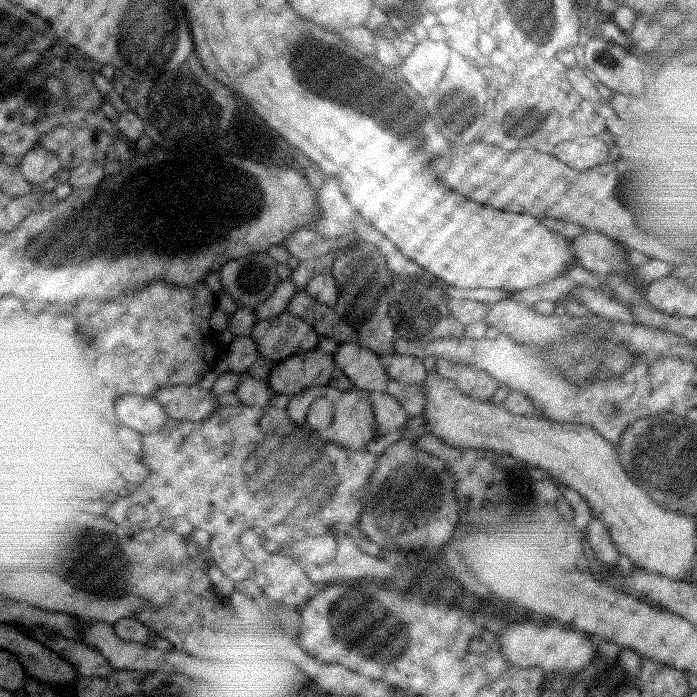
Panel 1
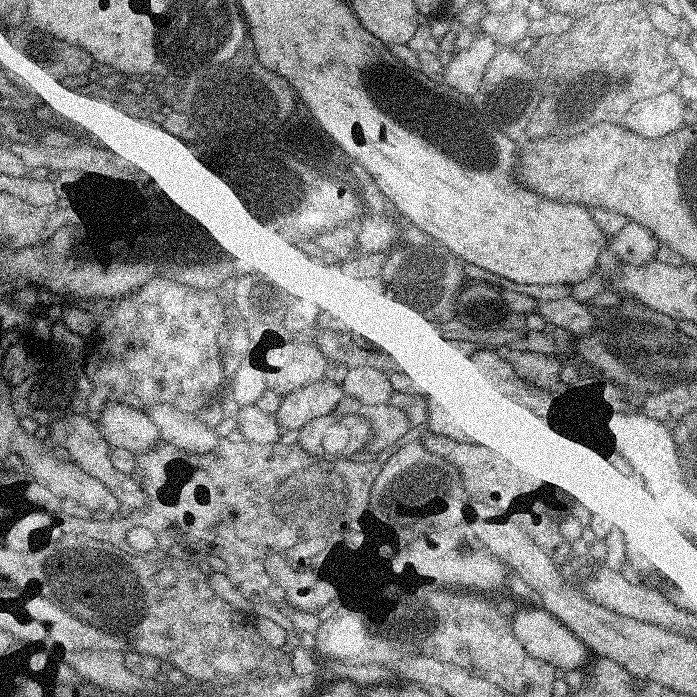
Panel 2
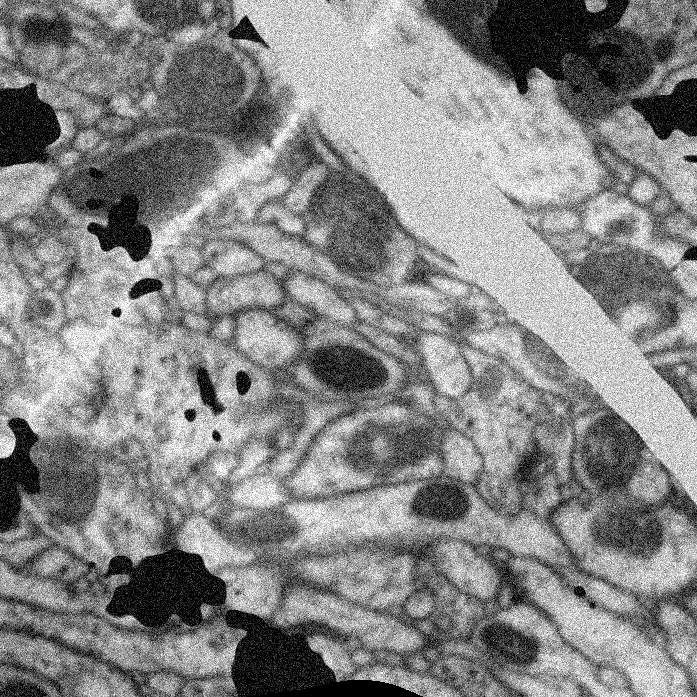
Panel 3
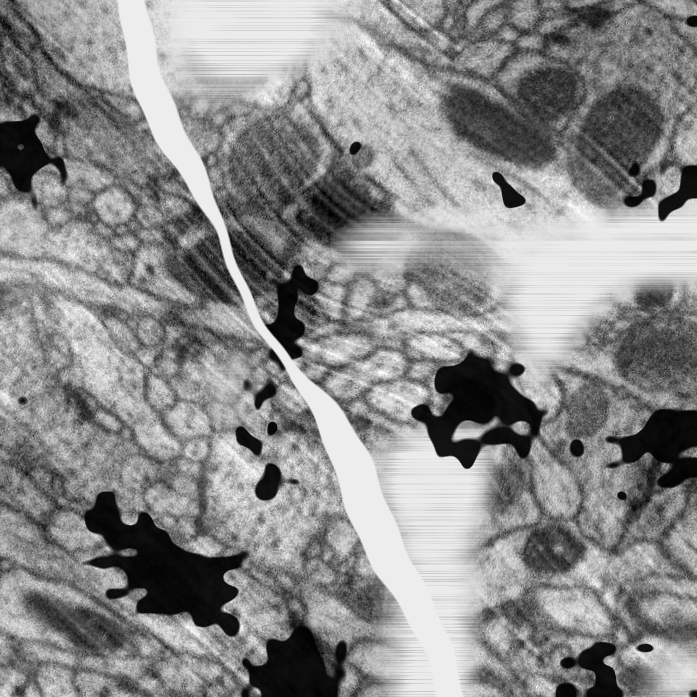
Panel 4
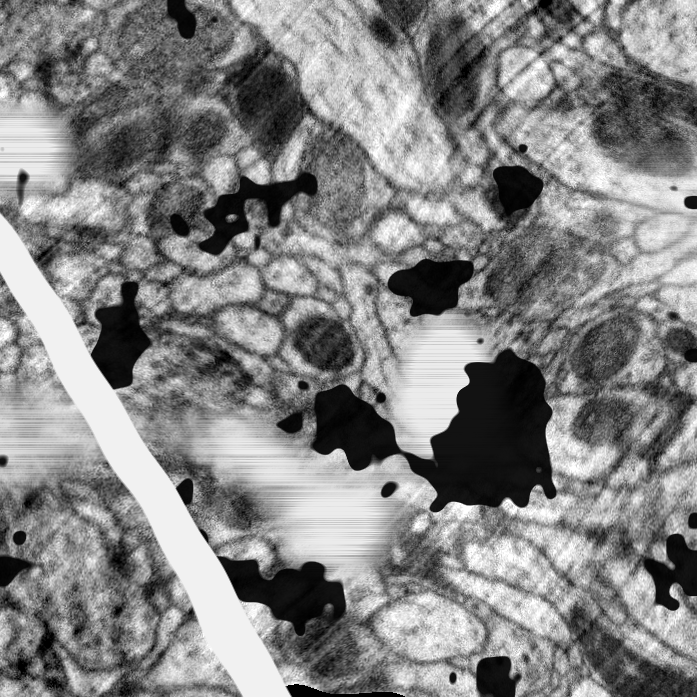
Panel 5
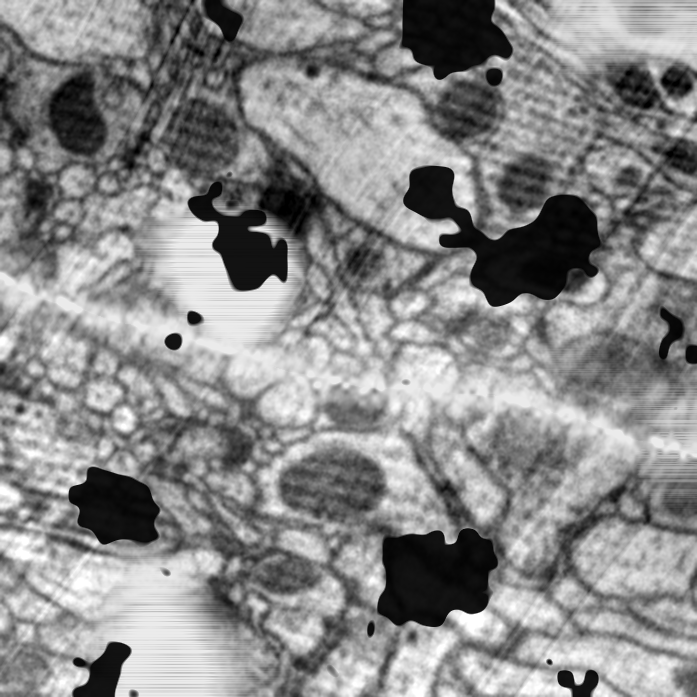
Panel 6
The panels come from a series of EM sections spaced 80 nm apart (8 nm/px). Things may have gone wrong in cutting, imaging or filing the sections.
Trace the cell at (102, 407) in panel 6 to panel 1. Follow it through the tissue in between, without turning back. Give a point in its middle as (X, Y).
(144, 415)

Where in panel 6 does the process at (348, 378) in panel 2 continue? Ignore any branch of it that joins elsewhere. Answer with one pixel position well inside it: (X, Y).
(310, 356)

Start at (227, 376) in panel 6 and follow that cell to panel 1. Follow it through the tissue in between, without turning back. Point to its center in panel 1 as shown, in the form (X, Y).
(308, 370)

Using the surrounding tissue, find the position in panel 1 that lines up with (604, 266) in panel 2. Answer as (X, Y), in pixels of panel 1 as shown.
(553, 269)

